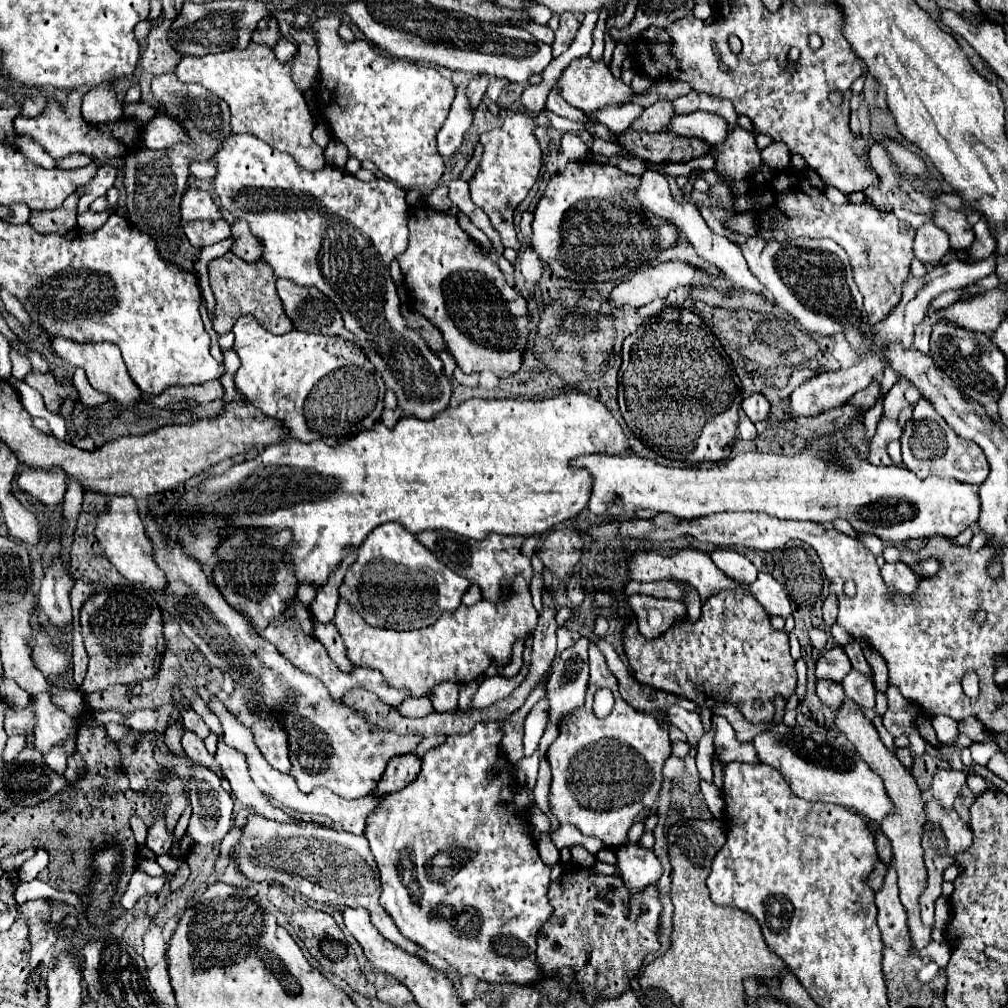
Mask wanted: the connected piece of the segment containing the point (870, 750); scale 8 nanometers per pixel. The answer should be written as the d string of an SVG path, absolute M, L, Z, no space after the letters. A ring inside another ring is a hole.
M849 703L841 711L837 711L835 723L849 737L849 741L855 745L857 753L861 755L861 759L865 763L869 763L869 767L883 779L885 791L887 791L887 795L889 795L889 799L891 799L891 803L895 807L895 811L881 821L881 829L883 829L883 833L889 837L889 841L893 845L893 865L895 865L897 875L899 875L901 903L907 909L907 917L909 917L907 923L909 923L909 933L911 933L913 947L915 949L923 949L931 941L931 929L921 923L919 903L917 903L921 891L925 889L925 881L927 881L927 869L923 865L923 849L921 849L921 827L925 823L925 811L923 811L921 791L919 791L915 779L911 777L911 773L881 743L877 729L873 727L873 723L869 719L863 717L863 713L859 711L859 707L855 703Z

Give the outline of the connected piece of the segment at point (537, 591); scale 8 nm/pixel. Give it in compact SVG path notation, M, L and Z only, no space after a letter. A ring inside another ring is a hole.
M535 575L533 579L531 579L531 593L533 593L533 603L535 603L535 609L541 613L541 609L543 609L543 605L541 605L541 587L543 587L543 577L541 575Z

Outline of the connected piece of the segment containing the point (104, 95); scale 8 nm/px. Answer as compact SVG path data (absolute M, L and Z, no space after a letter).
M101 83L101 87L83 96L81 113L87 123L115 122L123 116L123 104L113 91L113 85Z

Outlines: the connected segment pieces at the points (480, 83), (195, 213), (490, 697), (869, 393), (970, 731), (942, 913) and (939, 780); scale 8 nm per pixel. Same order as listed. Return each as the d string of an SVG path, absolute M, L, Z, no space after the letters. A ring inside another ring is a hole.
M477 77L477 79L473 79L473 81L467 85L467 99L469 99L471 109L475 109L475 107L481 103L487 85L489 85L487 77Z
M187 189L181 201L181 217L183 221L195 221L195 219L223 219L221 209L215 205L211 195L207 191L199 189Z
M523 667L515 677L509 677L509 679L507 677L487 677L481 683L481 687L477 689L477 693L471 701L471 707L473 709L485 709L495 701L505 699L523 681L525 675L527 675L527 667Z
M873 381L871 385L867 385L867 387L861 389L859 393L855 393L855 397L853 397L851 403L859 405L859 407L863 407L863 409L869 409L871 405L875 405L877 397L879 397L879 383Z
M971 716L958 724L959 732L966 734L973 742L982 742L987 739L988 730L981 722Z
M941 897L935 901L935 927L943 929L947 921L949 921L949 903L945 897Z
M939 769L939 771L935 773L931 784L932 794L935 795L945 807L951 807L963 783L965 783L965 773L963 773L963 771Z

